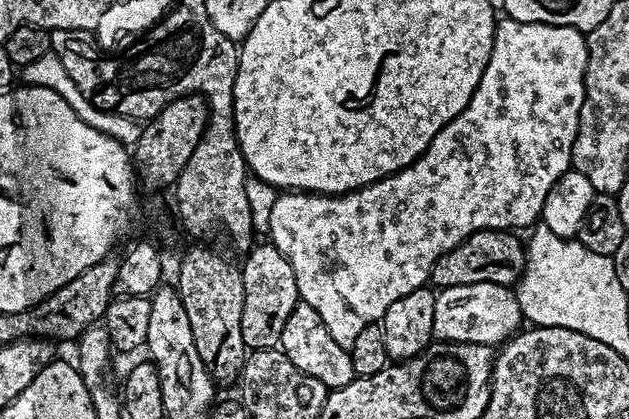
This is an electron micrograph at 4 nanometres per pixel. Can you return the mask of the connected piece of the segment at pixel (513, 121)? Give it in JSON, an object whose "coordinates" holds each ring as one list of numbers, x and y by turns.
{"coordinates":[[510,16,497,20,494,47,490,51,490,63,486,63,486,71,470,99,470,103,446,127,434,135,430,147,414,163,410,163,402,171,389,177,378,179,361,189,339,195,322,193,301,193,284,191,272,205,268,213,268,233,271,244,286,255,290,267,294,267,294,279,298,283,300,301,314,307,318,315,322,315,322,323,326,323,326,331,344,349,351,349,354,339,358,339,362,327,383,322,386,311,390,311,390,303,402,299,402,295,410,295,410,291,423,289,429,284,434,263,443,253,458,247,470,235,480,229,506,229,509,231,527,230,541,220,540,212,546,203,546,195,550,195,550,187,558,183,564,173,572,169,572,148,578,135,580,112,584,102,584,76,588,62,588,38,580,30,565,25,547,25,546,23,522,23]]}

